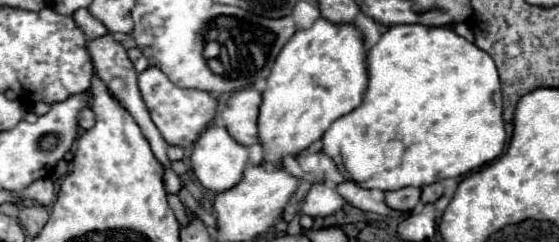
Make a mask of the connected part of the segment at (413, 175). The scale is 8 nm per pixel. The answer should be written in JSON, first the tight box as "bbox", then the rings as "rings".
{"bbox":[322,24,506,190],"rings":[[[410,24],[410,26],[392,26],[388,28],[378,44],[374,44],[368,52],[366,58],[366,70],[368,70],[368,88],[364,94],[362,104],[352,110],[350,114],[338,118],[322,136],[322,152],[330,156],[338,168],[346,172],[346,176],[356,182],[362,188],[378,188],[378,190],[400,190],[406,186],[428,186],[434,182],[440,182],[444,178],[458,178],[464,176],[472,170],[478,170],[480,166],[496,160],[506,142],[506,132],[504,132],[504,120],[502,120],[502,92],[500,92],[500,78],[496,72],[494,60],[480,48],[476,48],[472,42],[460,38],[454,34],[450,28],[434,28],[434,26],[422,26],[422,24]]]}

